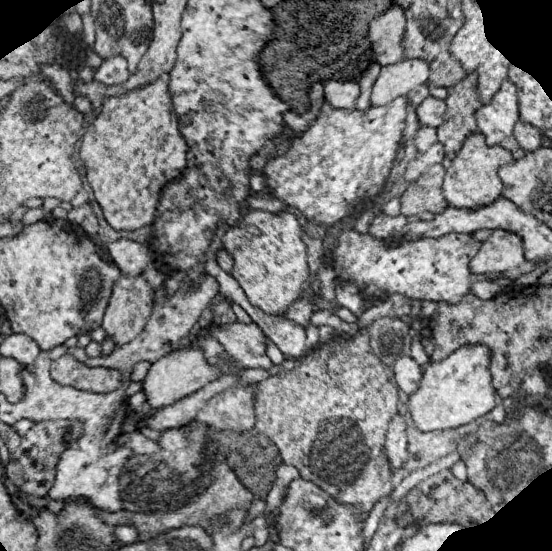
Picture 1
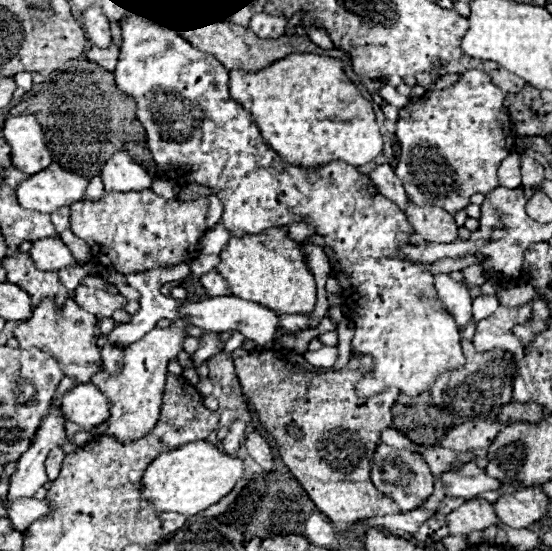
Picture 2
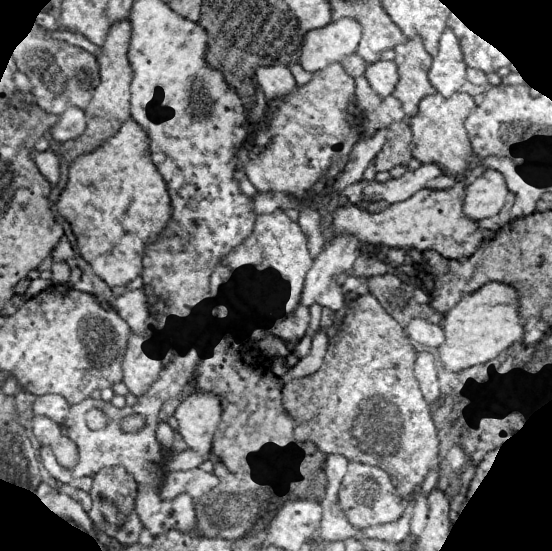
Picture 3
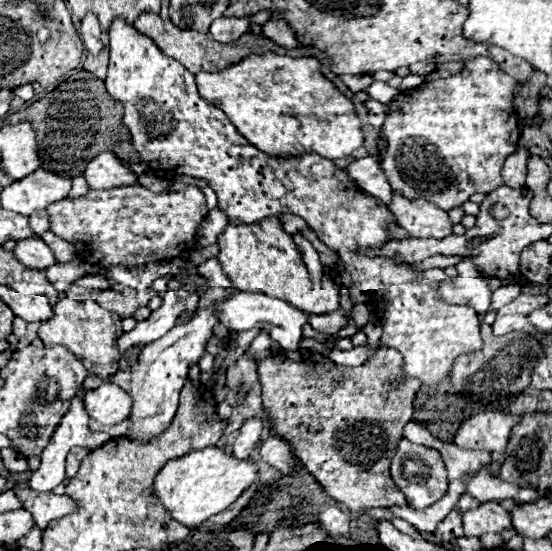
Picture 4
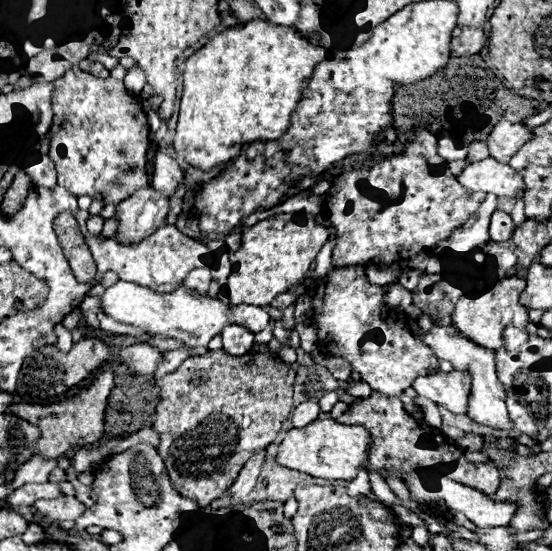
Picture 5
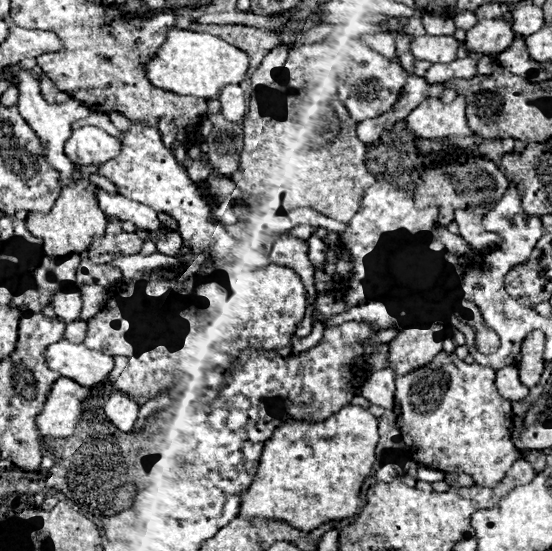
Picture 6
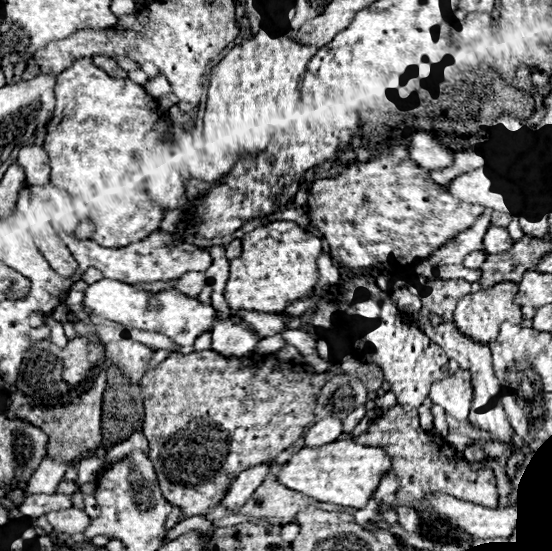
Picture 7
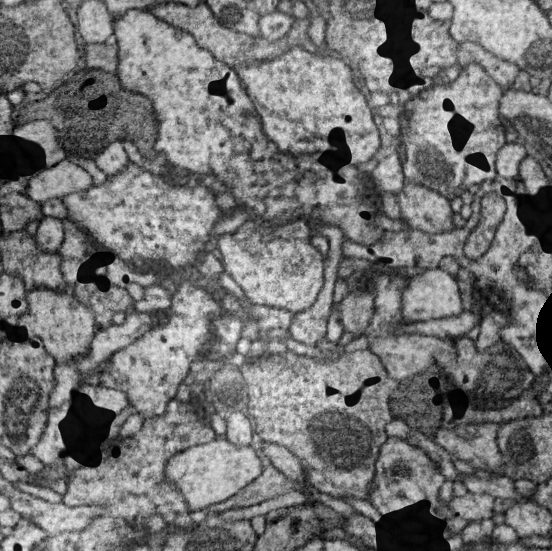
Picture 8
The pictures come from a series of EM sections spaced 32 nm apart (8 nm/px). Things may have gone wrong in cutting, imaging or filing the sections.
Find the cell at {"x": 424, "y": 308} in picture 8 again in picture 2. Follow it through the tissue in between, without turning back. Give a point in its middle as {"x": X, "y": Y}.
{"x": 456, "y": 297}

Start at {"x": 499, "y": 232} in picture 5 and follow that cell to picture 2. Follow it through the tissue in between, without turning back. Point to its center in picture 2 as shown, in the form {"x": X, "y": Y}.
{"x": 51, "y": 254}

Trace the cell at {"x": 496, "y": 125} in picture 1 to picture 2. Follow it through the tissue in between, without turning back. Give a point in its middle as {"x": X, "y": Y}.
{"x": 10, "y": 301}

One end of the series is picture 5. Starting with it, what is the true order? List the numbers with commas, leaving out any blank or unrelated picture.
5, 7, 1, 8, 6, 3, 4, 2

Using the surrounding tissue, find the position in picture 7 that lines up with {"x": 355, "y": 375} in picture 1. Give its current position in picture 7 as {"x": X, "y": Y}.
{"x": 276, "y": 402}

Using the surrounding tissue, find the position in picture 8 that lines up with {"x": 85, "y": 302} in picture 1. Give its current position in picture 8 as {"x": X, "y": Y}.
{"x": 443, "y": 170}

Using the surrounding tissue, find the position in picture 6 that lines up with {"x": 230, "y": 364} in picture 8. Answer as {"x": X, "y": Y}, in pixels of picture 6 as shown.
{"x": 229, "y": 171}

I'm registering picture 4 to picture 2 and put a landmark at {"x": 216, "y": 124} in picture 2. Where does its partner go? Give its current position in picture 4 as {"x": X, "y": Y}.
{"x": 192, "y": 125}

